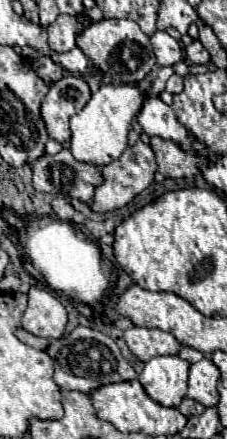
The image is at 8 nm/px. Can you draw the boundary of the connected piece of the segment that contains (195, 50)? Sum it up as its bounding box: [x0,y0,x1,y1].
[186,40,210,64]

